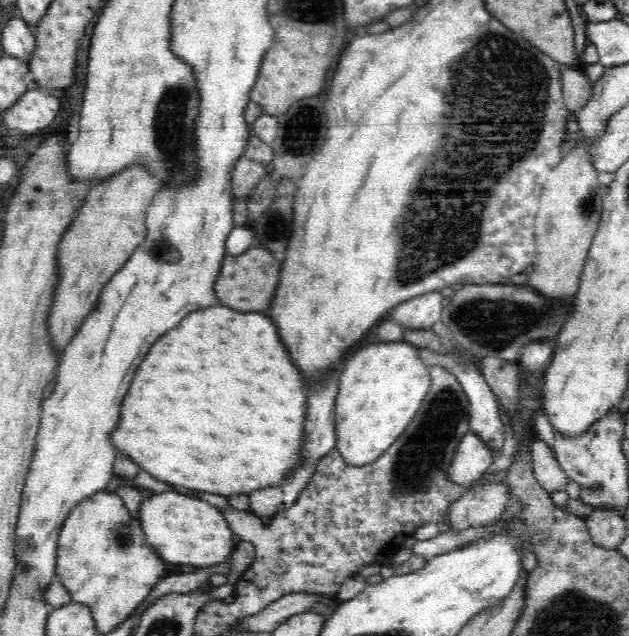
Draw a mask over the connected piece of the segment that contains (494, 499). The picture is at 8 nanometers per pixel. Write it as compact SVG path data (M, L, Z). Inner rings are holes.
M504 480L481 483L466 490L462 498L451 505L444 523L456 530L494 524L507 509L508 498L511 498L510 487Z

